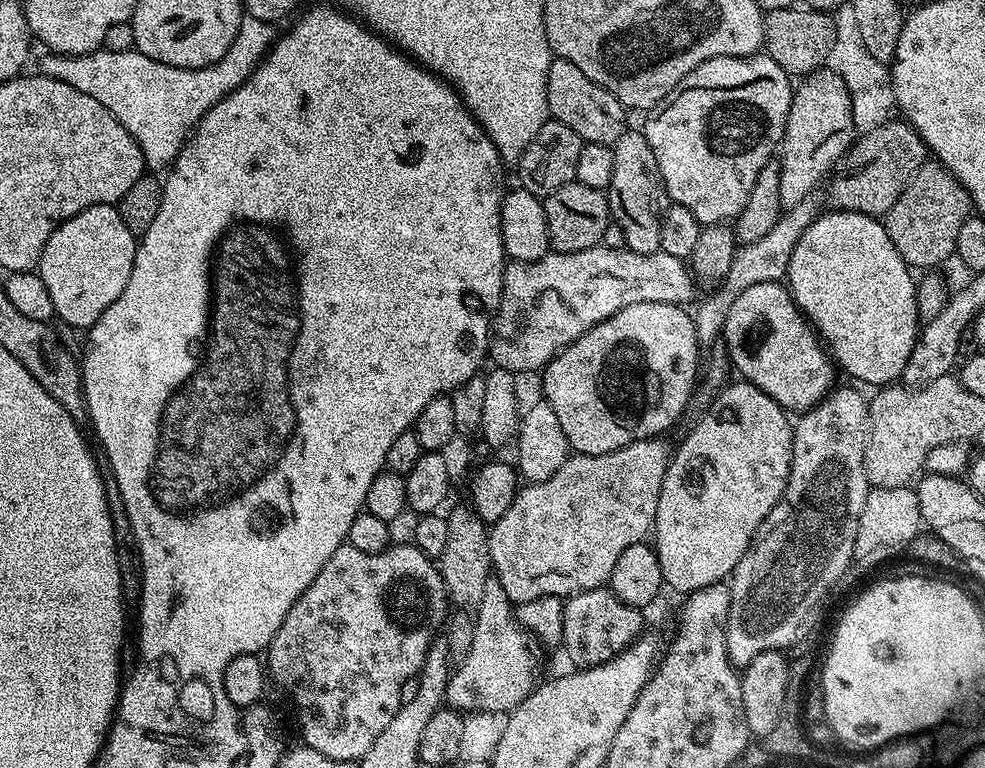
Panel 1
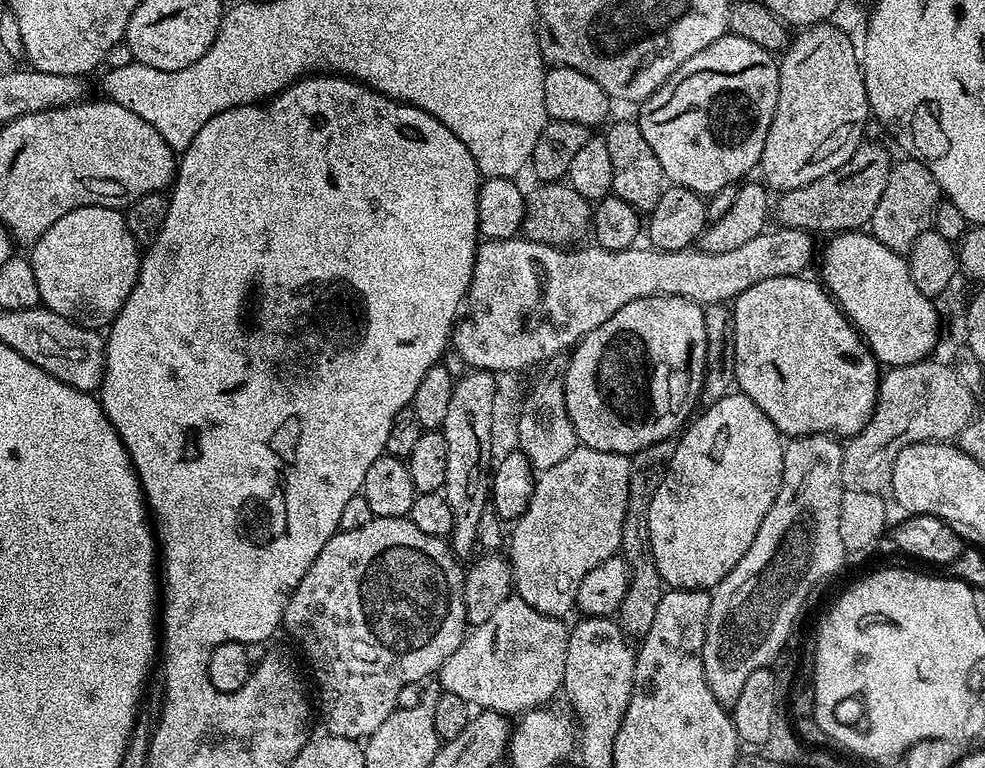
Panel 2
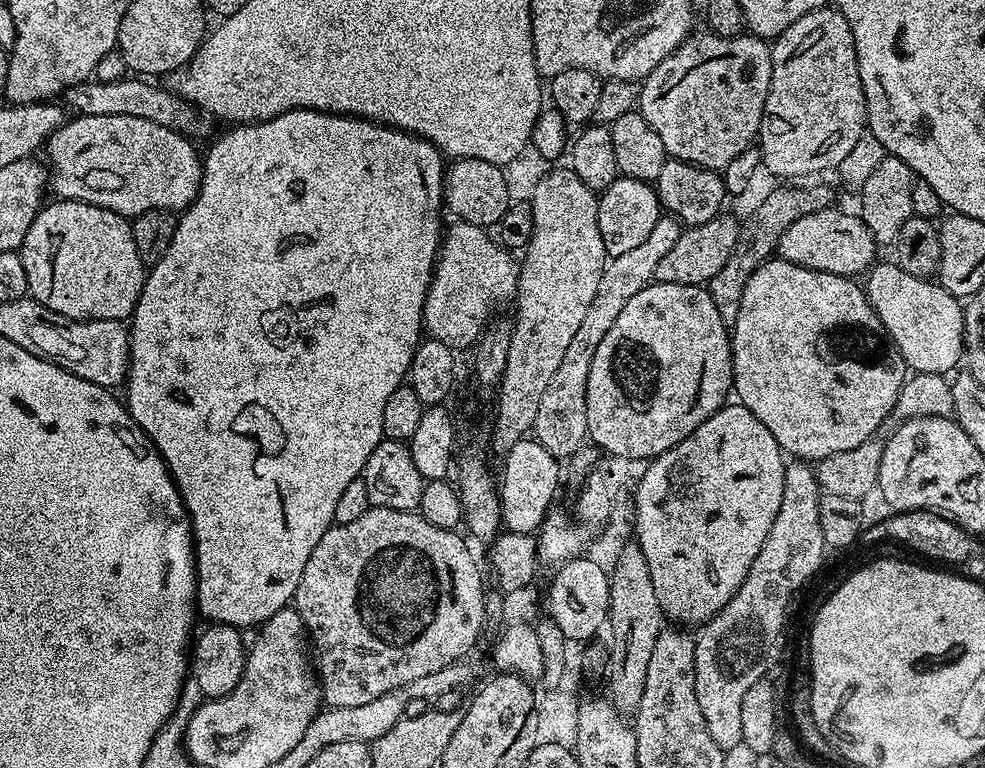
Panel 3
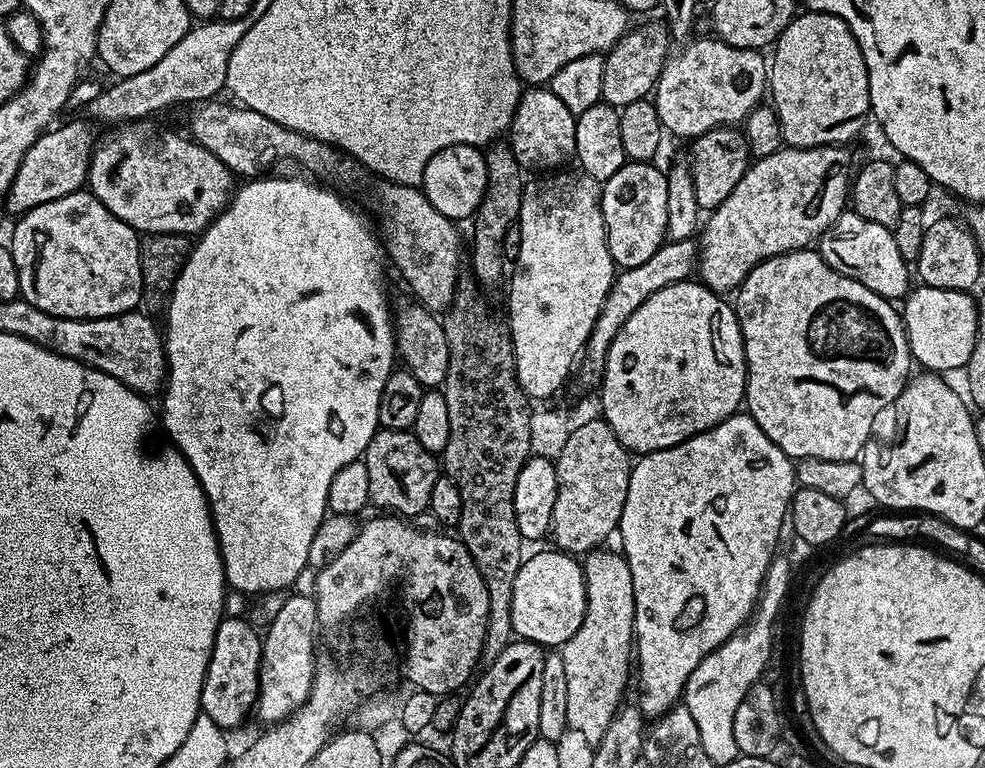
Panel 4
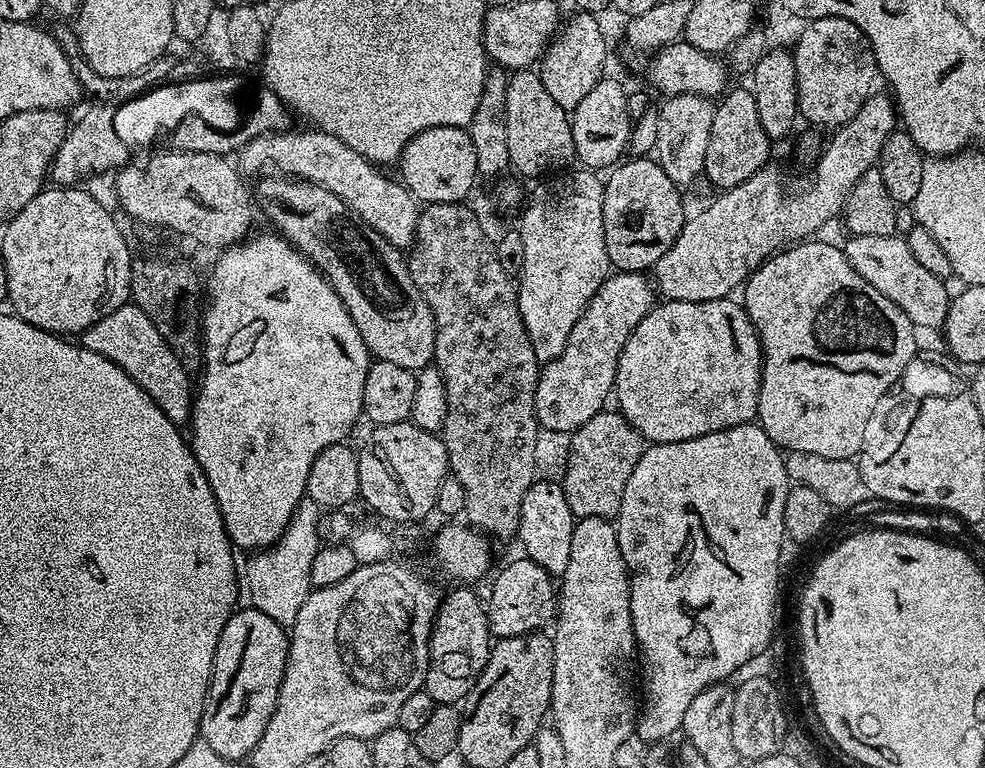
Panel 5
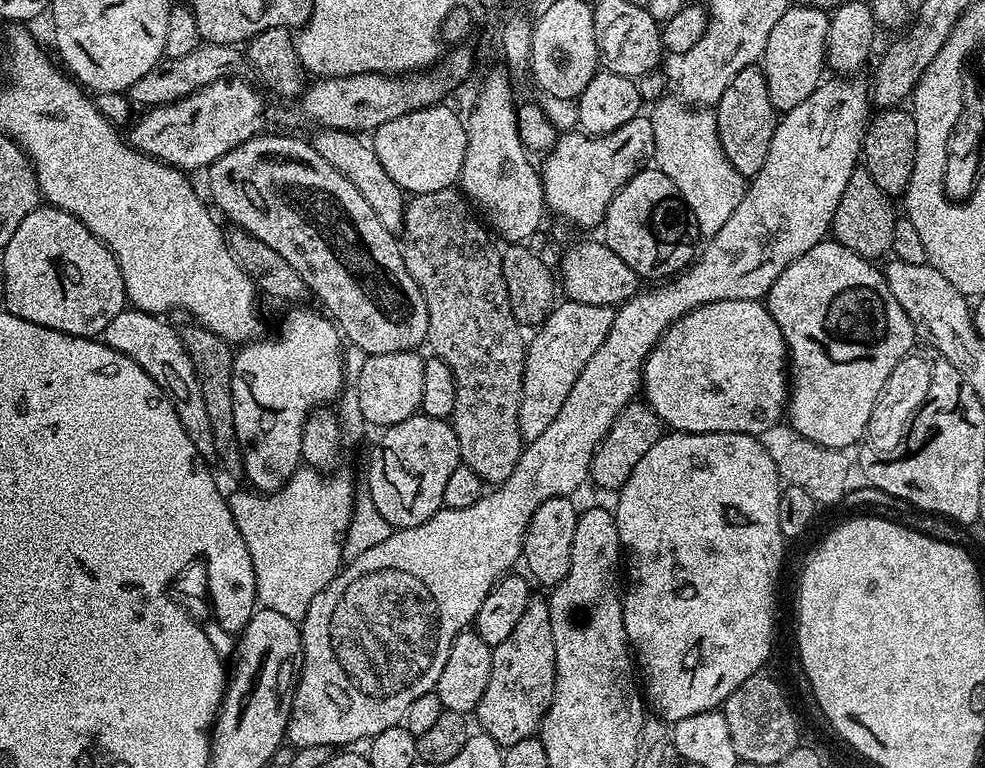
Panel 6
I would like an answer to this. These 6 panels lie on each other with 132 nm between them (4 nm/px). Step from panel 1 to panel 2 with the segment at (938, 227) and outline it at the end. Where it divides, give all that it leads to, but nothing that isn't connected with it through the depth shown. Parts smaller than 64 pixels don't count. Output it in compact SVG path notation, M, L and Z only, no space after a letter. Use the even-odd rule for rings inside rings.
M900 158L893 163L890 178L886 178L886 190L878 198L878 206L872 215L870 234L882 246L906 254L914 246L918 234L929 231L936 218L936 206L942 193L934 174L922 163L911 158Z

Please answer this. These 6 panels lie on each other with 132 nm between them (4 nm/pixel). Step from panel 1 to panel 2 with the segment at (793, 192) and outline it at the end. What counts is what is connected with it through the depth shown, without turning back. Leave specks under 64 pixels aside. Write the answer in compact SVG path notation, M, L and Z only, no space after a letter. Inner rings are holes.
M831 22L809 24L791 37L790 43L779 57L780 89L778 106L766 134L766 146L762 146L762 158L758 165L763 183L773 193L798 190L830 170L838 170L854 154L854 150L865 139L864 123L870 120L868 95L864 85L864 70L858 48L852 45L853 37L838 29Z

